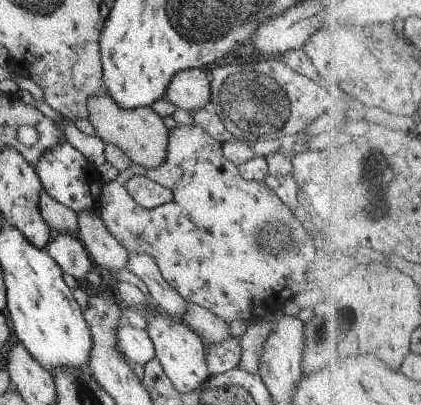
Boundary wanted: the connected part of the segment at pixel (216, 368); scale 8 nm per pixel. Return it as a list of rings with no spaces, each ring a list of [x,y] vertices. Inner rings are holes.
[[[225,338],[206,347],[206,368],[210,375],[225,373],[237,367],[240,360],[240,344],[238,338]]]

